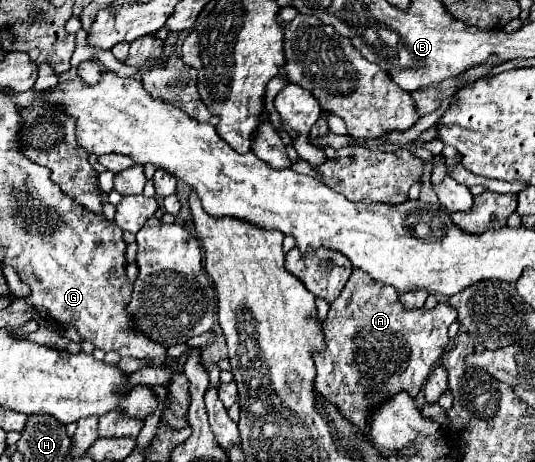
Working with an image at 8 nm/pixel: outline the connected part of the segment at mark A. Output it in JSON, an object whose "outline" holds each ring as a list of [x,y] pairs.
{"outline":[[[353,269],[353,273],[351,273],[351,277],[349,277],[347,285],[343,287],[341,295],[331,303],[331,307],[329,307],[329,315],[327,315],[327,319],[323,321],[323,333],[325,333],[327,349],[325,349],[323,353],[317,353],[317,355],[315,355],[315,367],[317,367],[317,371],[321,373],[321,375],[317,375],[317,385],[315,385],[317,393],[319,393],[327,403],[335,405],[335,407],[337,407],[337,411],[339,411],[345,419],[349,419],[349,421],[351,421],[359,431],[367,433],[371,411],[375,411],[381,403],[389,401],[391,397],[395,397],[395,395],[397,395],[397,393],[401,393],[401,391],[407,391],[411,397],[415,397],[415,395],[421,391],[421,387],[423,387],[423,383],[427,381],[429,373],[433,371],[433,367],[435,367],[435,365],[437,365],[437,361],[441,359],[443,351],[449,347],[447,329],[449,329],[449,325],[451,325],[455,319],[457,319],[457,311],[453,311],[453,307],[451,307],[451,305],[447,305],[447,303],[437,303],[437,307],[435,307],[435,309],[431,309],[431,311],[429,311],[429,309],[405,311],[405,309],[401,307],[397,298],[397,291],[393,291],[393,287],[385,287],[383,283],[377,283],[375,279],[371,279],[365,271],[357,271],[357,269]]]}

